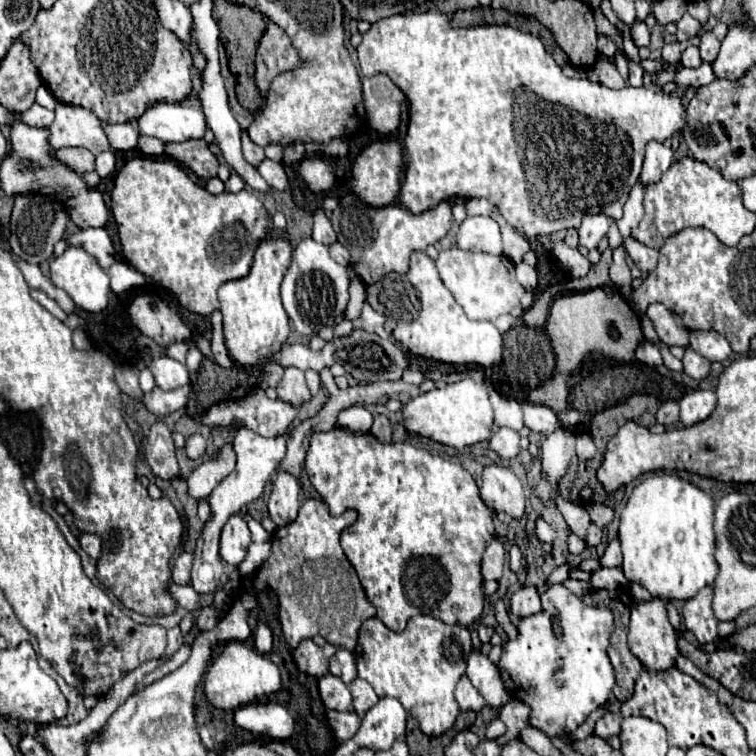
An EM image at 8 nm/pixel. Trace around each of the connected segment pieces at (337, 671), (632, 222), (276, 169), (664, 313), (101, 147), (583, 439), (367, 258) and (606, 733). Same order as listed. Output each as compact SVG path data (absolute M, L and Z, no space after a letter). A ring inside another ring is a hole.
M337 649L337 653L329 659L329 671L337 677L341 677L345 683L351 683L357 677L355 657L347 649Z
M635 183L635 187L631 189L631 195L623 207L623 217L617 221L621 235L629 237L631 231L639 225L641 217L643 217L643 187L641 187L641 183Z
M263 159L263 163L259 163L257 165L257 171L259 171L259 175L275 189L275 191L281 191L281 189L285 189L287 187L287 183L289 183L289 179L287 179L287 173L285 173L285 169L283 169L283 165L281 163L277 163L277 161L271 161L271 159Z
M651 303L647 307L647 317L653 321L655 325L655 331L659 335L659 339L663 343L667 343L669 347L671 345L681 345L681 347L687 347L687 329L679 329L675 319L673 319L673 313L661 305L661 303Z
M59 103L55 109L55 121L51 123L51 147L55 151L63 147L85 147L93 155L99 155L111 147L103 127L105 121L99 119L93 111L79 105ZM65 115L91 115L95 119L69 119Z
M581 434L576 438L576 454L580 460L589 460L596 453L597 448L589 434Z
M345 195L341 199L341 221L339 221L341 237L337 237L337 241L347 245L351 255L351 265L357 269L361 279L367 285L373 285L391 271L407 273L411 251L423 251L427 249L427 245L443 239L451 223L453 223L451 205L447 201L439 203L437 207L421 215L413 215L401 205L387 205L377 209L365 205L355 195Z
M605 713L603 717L599 717L597 719L597 723L595 723L595 735L599 735L599 737L603 737L603 739L607 739L607 737L611 737L611 735L619 735L619 727L621 727L621 715L619 713Z

